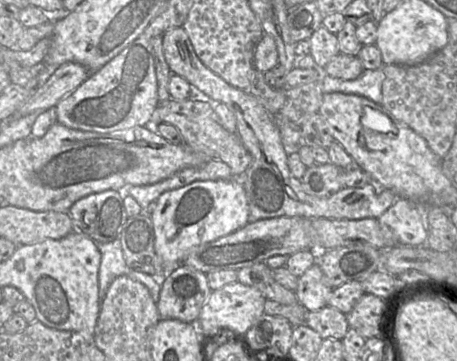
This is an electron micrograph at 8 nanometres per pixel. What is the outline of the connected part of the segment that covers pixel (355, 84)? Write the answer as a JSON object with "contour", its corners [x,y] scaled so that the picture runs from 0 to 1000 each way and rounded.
{"contour":[[[836,188],[796,194],[777,222],[748,222],[724,213],[705,199],[705,252],[716,258],[775,260],[805,271],[823,288],[836,285],[836,227],[840,202]]]}

